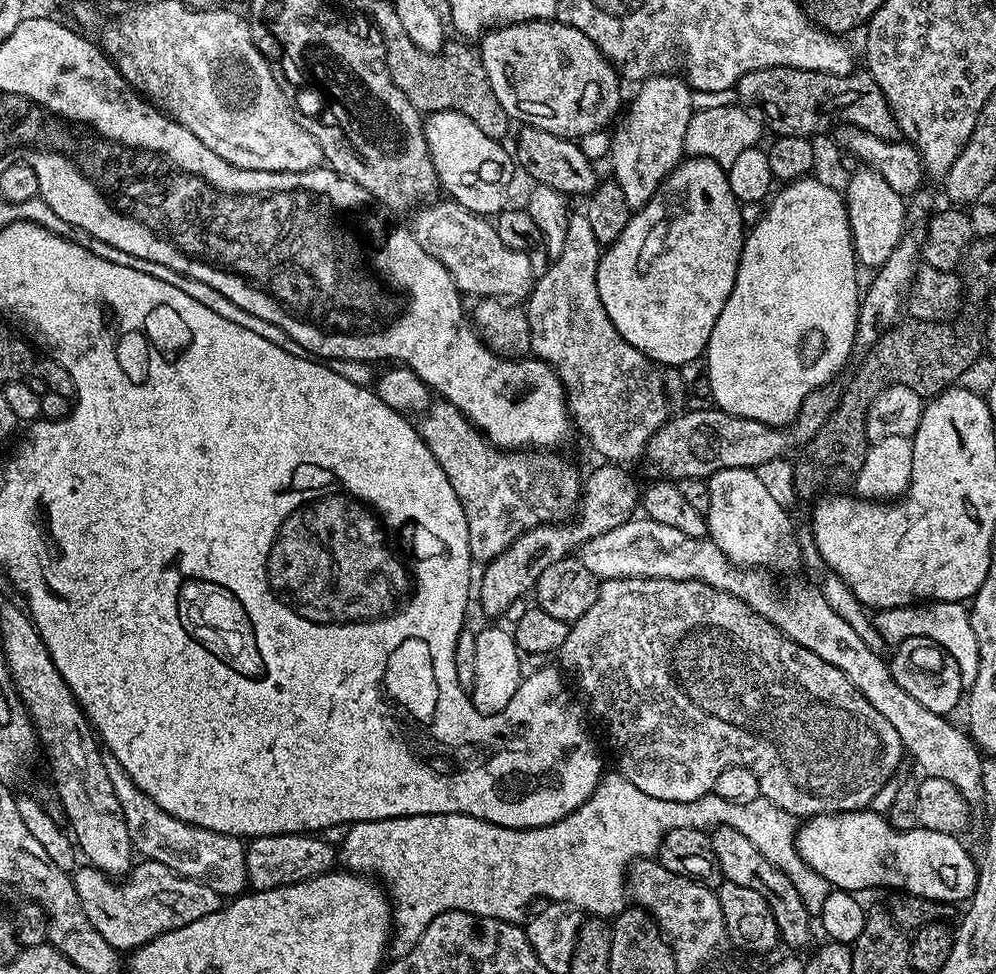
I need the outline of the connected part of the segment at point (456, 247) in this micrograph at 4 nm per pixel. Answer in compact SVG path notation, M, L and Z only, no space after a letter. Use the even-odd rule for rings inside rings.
M451 198L440 199L433 199L431 202L417 207L411 217L413 220L412 224L410 223L410 231L418 242L418 246L422 246L422 250L426 250L426 254L438 258L438 262L442 262L442 266L446 266L450 278L454 278L461 293L468 295L469 292L472 298L507 298L512 302L527 301L534 283L530 258L526 258L526 254L506 246L506 242L502 242L502 238L498 238L496 225L491 219L477 216L475 212L466 210Z

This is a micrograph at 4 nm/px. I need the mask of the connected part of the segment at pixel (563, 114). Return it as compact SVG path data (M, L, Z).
M555 18L547 20L524 20L521 24L505 24L499 28L493 28L479 37L478 55L482 66L486 70L486 78L490 82L490 90L494 90L494 98L498 98L498 102L502 102L502 110L506 110L506 114L513 121L521 120L519 123L524 126L531 126L538 130L550 130L550 134L558 134L559 136L567 136L569 138L581 138L580 136L588 136L591 132L596 132L620 106L620 84L621 77L618 75L615 67L603 54L598 50L598 46L594 46L594 42L590 42L590 38L586 38L586 34L582 34L582 30L574 30L574 26L564 24Z

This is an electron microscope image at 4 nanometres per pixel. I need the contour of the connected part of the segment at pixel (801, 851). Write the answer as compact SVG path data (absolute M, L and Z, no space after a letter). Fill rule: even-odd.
M875 810L827 812L807 817L801 824L804 825L800 829L797 827L794 832L798 854L802 862L806 862L810 870L822 874L822 878L826 878L833 889L861 894L867 888L896 888L892 890L941 902L967 901L976 889L977 861L956 841L959 839L953 834L942 834L938 830L921 827L898 832Z

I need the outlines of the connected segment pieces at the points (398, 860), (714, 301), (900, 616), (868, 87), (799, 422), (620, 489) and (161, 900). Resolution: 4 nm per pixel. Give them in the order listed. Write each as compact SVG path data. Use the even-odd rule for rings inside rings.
M612 770L609 776L608 773L601 775L600 784L594 790L594 794L590 794L590 798L586 798L586 802L582 802L582 806L578 806L578 810L566 814L561 820L550 826L507 828L462 814L399 816L393 820L358 820L345 831L348 833L345 834L344 841L338 844L338 860L348 870L363 870L368 874L372 874L372 871L377 872L375 875L378 877L379 883L386 889L392 905L392 936L394 939L390 944L390 952L393 957L397 957L410 954L412 947L420 941L422 934L430 926L430 922L434 922L434 918L438 918L440 912L469 912L475 916L520 922L525 919L526 913L529 911L528 903L535 896L541 896L541 901L570 904L573 908L579 908L581 913L591 914L596 918L614 918L620 912L623 912L626 907L626 901L624 901L624 896L626 900L626 877L629 868L632 867L632 861L655 857L659 853L662 838L667 832L679 828L702 828L705 830L733 828L738 830L738 834L749 834L748 812L750 812L749 805L742 802L726 802L726 798L715 794L703 796L694 802L670 802L662 798L650 798L650 794L638 790L638 786L634 786L634 782L630 782L625 776L620 775L619 771Z
M701 156L684 158L650 200L629 215L626 230L601 251L596 277L602 306L606 306L618 334L657 365L679 366L705 355L714 322L718 322L738 274L746 235L740 208L734 190L730 190L727 171L718 162Z
M937 600L920 602L907 608L882 608L871 617L871 621L885 645L895 646L906 638L915 636L930 638L939 648L946 650L946 654L950 654L954 662L958 662L958 674L962 678L964 689L970 690L974 686L974 678L978 678L980 651L969 609L963 603L954 600Z
M763 68L742 76L734 91L739 107L745 108L777 137L815 138L819 132L833 126L857 128L883 140L900 140L902 136L878 82L874 82L867 70L853 70L848 76L835 76L797 68Z
M831 383L815 388L806 402L802 402L796 419L787 426L763 424L723 412L715 406L684 410L681 416L673 415L652 435L646 449L646 460L660 471L661 477L673 482L686 478L703 480L723 468L761 468L766 462L787 457L788 448L803 446L818 434L822 422L830 418L834 406L838 406L840 401L841 389L836 387Z
M611 462L601 463L601 468L593 470L582 484L582 495L578 501L576 521L563 528L563 523L540 524L523 532L511 546L502 550L498 558L487 561L483 565L484 577L479 577L480 608L488 616L500 616L519 596L533 591L546 566L559 560L569 559L590 538L598 538L598 534L606 534L606 530L614 530L614 526L622 526L622 522L633 519L635 508L638 508L638 488L632 481L627 467Z
M153 860L137 863L131 872L120 879L113 878L98 868L83 867L74 872L76 893L82 910L86 918L90 918L94 930L98 930L98 934L102 934L102 938L106 938L106 942L110 942L110 946L117 950L140 948L144 944L149 944L155 936L160 936L163 932L169 932L175 928L190 926L190 922L198 922L206 918L206 914L214 914L222 906L222 897L214 890L210 890L210 886L185 876L179 876L177 872L172 872L166 866Z

